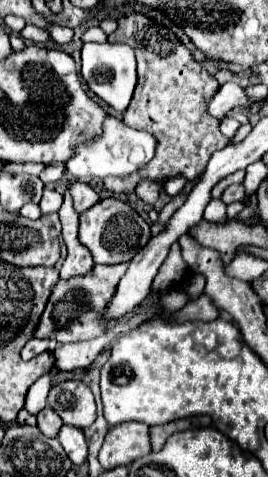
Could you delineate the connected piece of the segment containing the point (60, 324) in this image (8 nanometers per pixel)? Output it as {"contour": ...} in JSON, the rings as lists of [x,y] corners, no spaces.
{"contour":[[[130,263],[94,265],[94,269],[90,273],[86,273],[86,275],[72,277],[72,279],[66,279],[66,281],[60,279],[52,289],[48,305],[46,305],[46,309],[44,309],[42,317],[40,317],[40,323],[38,323],[36,331],[34,331],[34,337],[50,337],[50,339],[56,339],[60,345],[78,343],[78,341],[96,339],[102,333],[110,331],[112,327],[124,323],[124,319],[104,323],[102,315],[104,315],[110,299],[114,297],[118,281],[122,279],[122,275],[126,273],[128,267],[130,267]]]}

